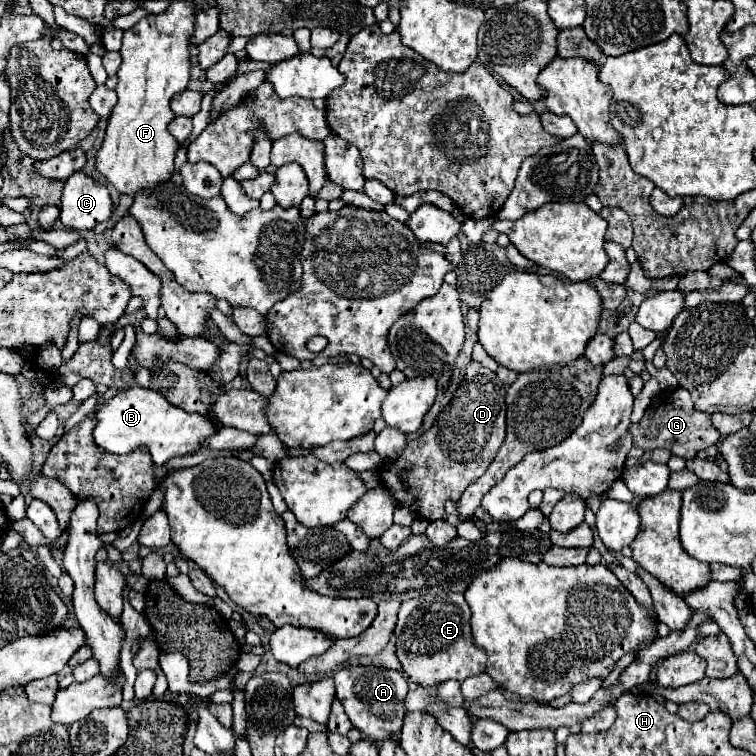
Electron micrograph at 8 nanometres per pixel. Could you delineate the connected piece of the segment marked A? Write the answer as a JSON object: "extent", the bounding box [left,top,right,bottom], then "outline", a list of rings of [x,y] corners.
{"extent":[334,666,408,742],"outline":[[[354,666],[342,668],[334,674],[336,698],[342,702],[350,722],[366,738],[374,742],[396,740],[402,732],[402,722],[408,714],[404,698],[408,694],[408,678],[396,670],[384,670],[376,666]]]}

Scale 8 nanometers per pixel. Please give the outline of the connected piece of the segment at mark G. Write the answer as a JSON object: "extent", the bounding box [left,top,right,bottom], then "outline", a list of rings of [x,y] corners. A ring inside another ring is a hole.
{"extent":[630,388,720,460],"outline":[[[676,388],[670,398],[654,398],[650,406],[646,408],[644,418],[638,424],[630,426],[630,432],[634,436],[634,444],[642,450],[656,450],[664,448],[670,450],[676,456],[682,456],[686,460],[694,458],[696,452],[704,450],[706,446],[712,446],[718,442],[720,432],[712,426],[710,416],[706,412],[696,412],[694,404],[690,400],[688,390]]]}

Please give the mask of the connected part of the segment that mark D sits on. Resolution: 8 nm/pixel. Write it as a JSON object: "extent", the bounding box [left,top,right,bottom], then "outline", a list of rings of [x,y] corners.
{"extent":[380,362,506,520],"outline":[[[470,362],[466,376],[450,404],[440,412],[438,420],[422,436],[408,442],[400,458],[390,468],[380,468],[382,482],[394,492],[394,498],[426,520],[440,520],[444,516],[444,502],[458,500],[460,494],[478,480],[506,436],[506,386],[488,368]]]}

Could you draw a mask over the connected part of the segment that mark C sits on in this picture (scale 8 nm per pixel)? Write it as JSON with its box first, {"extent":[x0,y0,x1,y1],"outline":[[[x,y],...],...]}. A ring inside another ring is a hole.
{"extent":[60,172,112,230],"outline":[[[84,172],[72,174],[62,190],[62,208],[60,208],[60,220],[64,226],[74,230],[92,230],[94,226],[106,222],[112,216],[112,200],[104,184],[98,184],[96,180],[88,178]]]}

